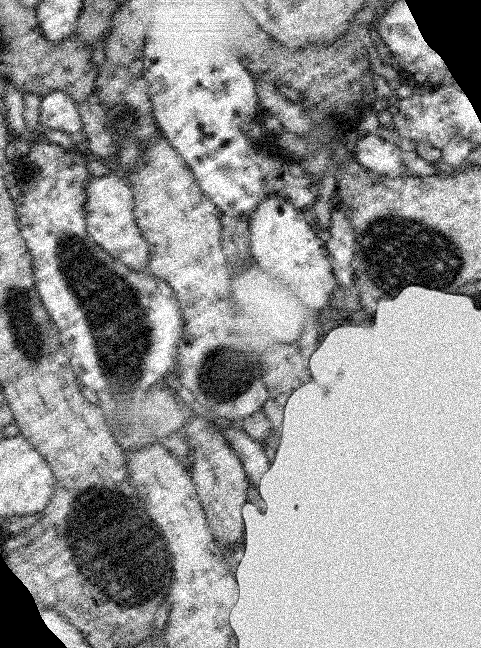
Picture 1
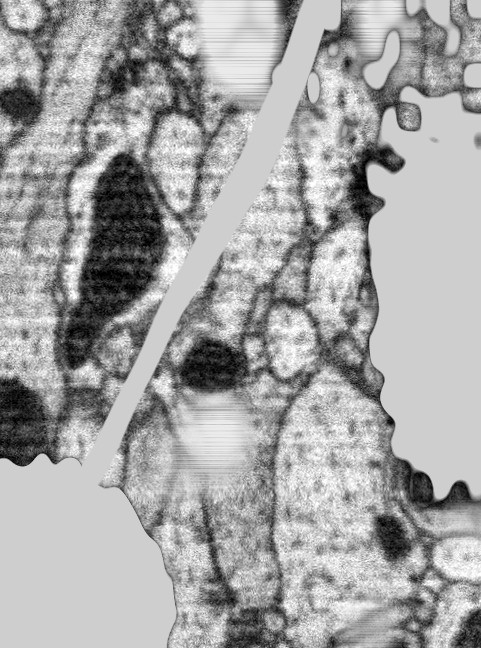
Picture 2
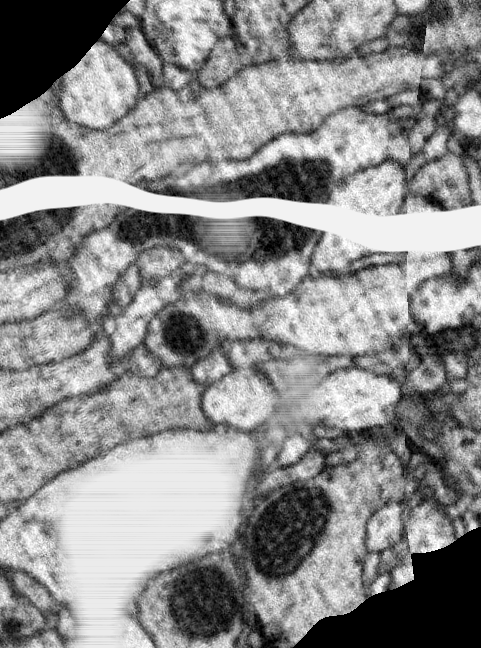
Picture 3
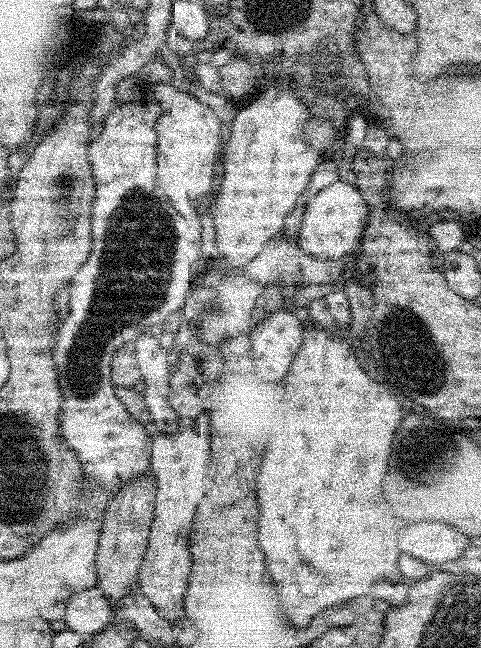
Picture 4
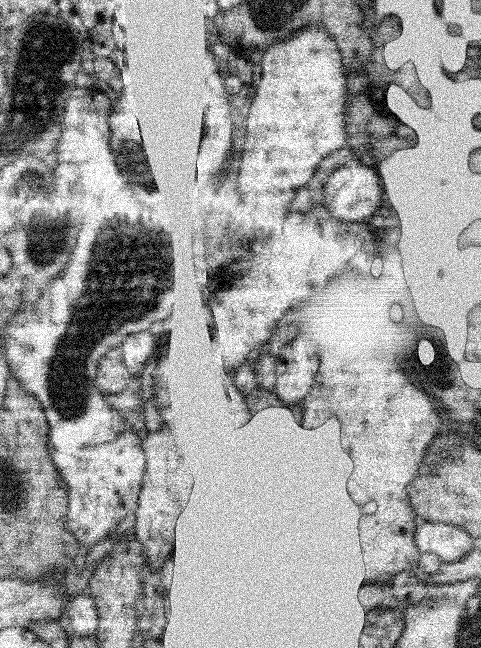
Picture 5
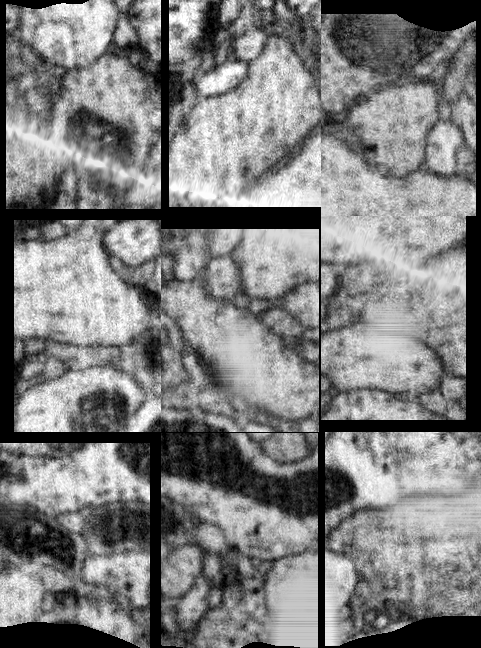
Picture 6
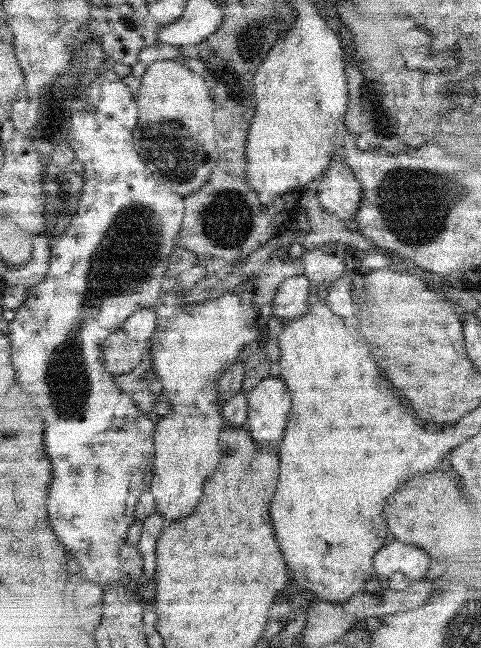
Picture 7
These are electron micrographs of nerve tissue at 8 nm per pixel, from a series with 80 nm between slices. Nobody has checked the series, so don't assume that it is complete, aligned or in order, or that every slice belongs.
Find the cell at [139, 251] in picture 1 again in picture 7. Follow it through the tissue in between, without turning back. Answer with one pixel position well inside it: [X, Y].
[176, 135]

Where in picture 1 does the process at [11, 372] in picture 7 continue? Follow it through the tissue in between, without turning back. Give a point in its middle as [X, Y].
[10, 477]

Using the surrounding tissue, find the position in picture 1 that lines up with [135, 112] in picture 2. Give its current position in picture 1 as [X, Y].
[52, 199]

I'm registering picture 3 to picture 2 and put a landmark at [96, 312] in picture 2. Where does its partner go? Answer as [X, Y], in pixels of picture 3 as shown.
[184, 228]

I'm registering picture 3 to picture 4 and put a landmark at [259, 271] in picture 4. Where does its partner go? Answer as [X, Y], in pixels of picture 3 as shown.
[286, 356]

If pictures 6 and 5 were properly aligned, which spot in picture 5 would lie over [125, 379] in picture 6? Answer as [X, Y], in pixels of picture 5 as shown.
[211, 164]

